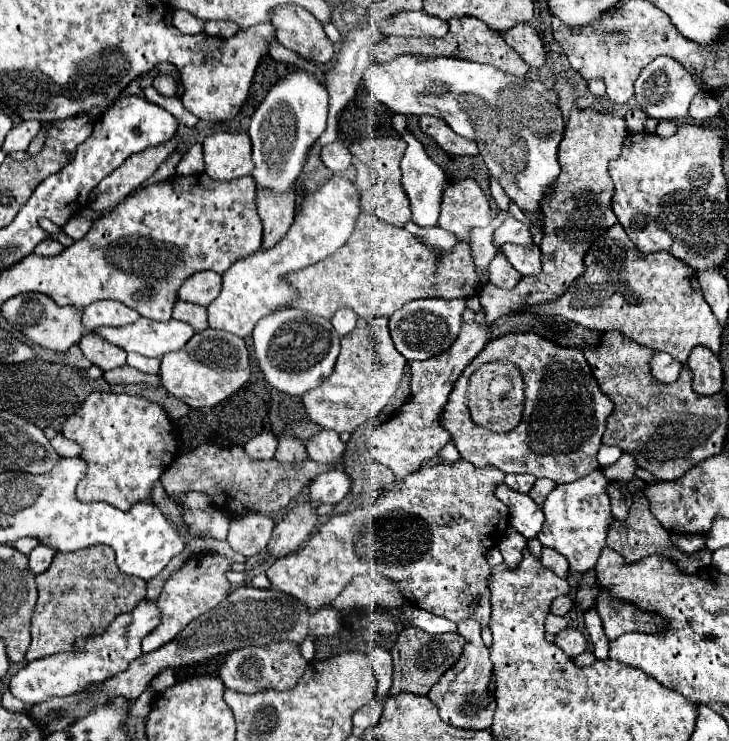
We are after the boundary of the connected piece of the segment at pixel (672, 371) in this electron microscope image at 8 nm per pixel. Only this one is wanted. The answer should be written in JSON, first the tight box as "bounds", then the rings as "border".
{"bounds":[650,352,682,384],"border":[[[656,352],[650,360],[650,374],[660,384],[672,384],[678,380],[678,374],[682,370],[682,364],[674,360],[666,352]]]}

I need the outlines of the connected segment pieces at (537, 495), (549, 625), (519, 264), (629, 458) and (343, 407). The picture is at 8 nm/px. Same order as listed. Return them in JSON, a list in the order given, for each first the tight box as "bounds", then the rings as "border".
[{"bounds":[528,480,556,506],"border":[[[536,480],[536,484],[532,486],[532,490],[530,490],[528,494],[530,494],[530,498],[532,498],[538,506],[542,506],[544,500],[546,500],[546,496],[548,496],[554,488],[556,488],[556,484],[550,482],[550,480]]]},{"bounds":[546,614,568,634],"border":[[[548,614],[548,618],[546,618],[546,632],[550,632],[550,634],[558,634],[558,632],[564,630],[566,626],[568,626],[566,618],[556,616],[556,614]]]},{"bounds":[500,244,540,274],"border":[[[506,244],[500,246],[500,252],[506,256],[506,260],[522,274],[538,274],[540,272],[540,248],[534,246],[514,246]]]},{"bounds":[602,452,638,484],"border":[[[622,452],[620,460],[618,460],[614,466],[602,468],[602,470],[604,470],[606,478],[612,478],[612,480],[617,480],[626,484],[636,476],[638,462],[634,462],[634,456],[632,456],[632,454],[624,454],[624,452]]]},{"bounds":[302,318,406,432],"border":[[[358,318],[356,330],[346,334],[340,344],[342,348],[340,348],[340,356],[336,360],[332,376],[326,378],[326,382],[322,382],[318,388],[306,392],[302,402],[306,406],[310,420],[316,422],[318,426],[334,432],[354,432],[360,424],[374,418],[390,402],[402,378],[406,358],[402,358],[402,354],[398,354],[398,350],[392,344],[392,338],[388,332],[388,318]]]}]

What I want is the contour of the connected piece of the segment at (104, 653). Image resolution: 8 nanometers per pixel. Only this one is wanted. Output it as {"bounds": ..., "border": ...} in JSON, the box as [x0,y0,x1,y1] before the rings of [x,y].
{"bounds":[10,598,162,704],"border":[[[144,598],[132,612],[120,614],[102,636],[80,638],[76,642],[78,652],[60,652],[40,660],[30,662],[10,680],[10,692],[24,704],[38,704],[50,698],[66,698],[70,694],[78,694],[86,690],[90,684],[98,684],[104,680],[114,678],[116,674],[124,672],[128,664],[142,654],[142,640],[160,624],[162,612],[156,600]]]}

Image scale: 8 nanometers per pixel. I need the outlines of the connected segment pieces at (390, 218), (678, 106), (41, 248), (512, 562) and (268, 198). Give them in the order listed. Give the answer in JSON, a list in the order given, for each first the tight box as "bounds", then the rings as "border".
[{"bounds":[350,136,410,226],"border":[[[388,136],[388,138],[370,138],[370,140],[362,140],[350,146],[350,152],[354,154],[354,158],[362,160],[364,164],[368,164],[374,172],[376,172],[376,184],[366,190],[362,194],[362,208],[392,224],[392,226],[404,226],[406,222],[410,222],[410,206],[408,206],[408,198],[400,186],[400,160],[404,154],[404,140],[400,136]]]},{"bounds":[636,56,700,122],"border":[[[658,56],[640,72],[636,80],[636,102],[644,108],[644,112],[650,118],[656,118],[656,120],[678,122],[688,118],[690,102],[698,92],[700,92],[700,86],[694,82],[694,76],[678,60],[670,56]]]},{"bounds":[34,238,64,256],"border":[[[48,238],[48,240],[44,240],[44,242],[38,244],[38,248],[34,250],[34,254],[38,254],[38,256],[56,256],[56,254],[60,254],[62,250],[64,250],[64,246],[62,246],[58,240]]]},{"bounds":[498,526,526,568],"border":[[[508,526],[508,530],[504,532],[498,548],[504,556],[506,566],[514,568],[514,566],[518,566],[518,562],[522,562],[522,550],[526,548],[526,540],[522,536],[518,536],[512,526]]]},{"bounds":[256,188,294,248],"border":[[[258,188],[256,194],[258,214],[264,226],[262,248],[272,248],[282,240],[294,222],[294,194],[276,196]]]}]

